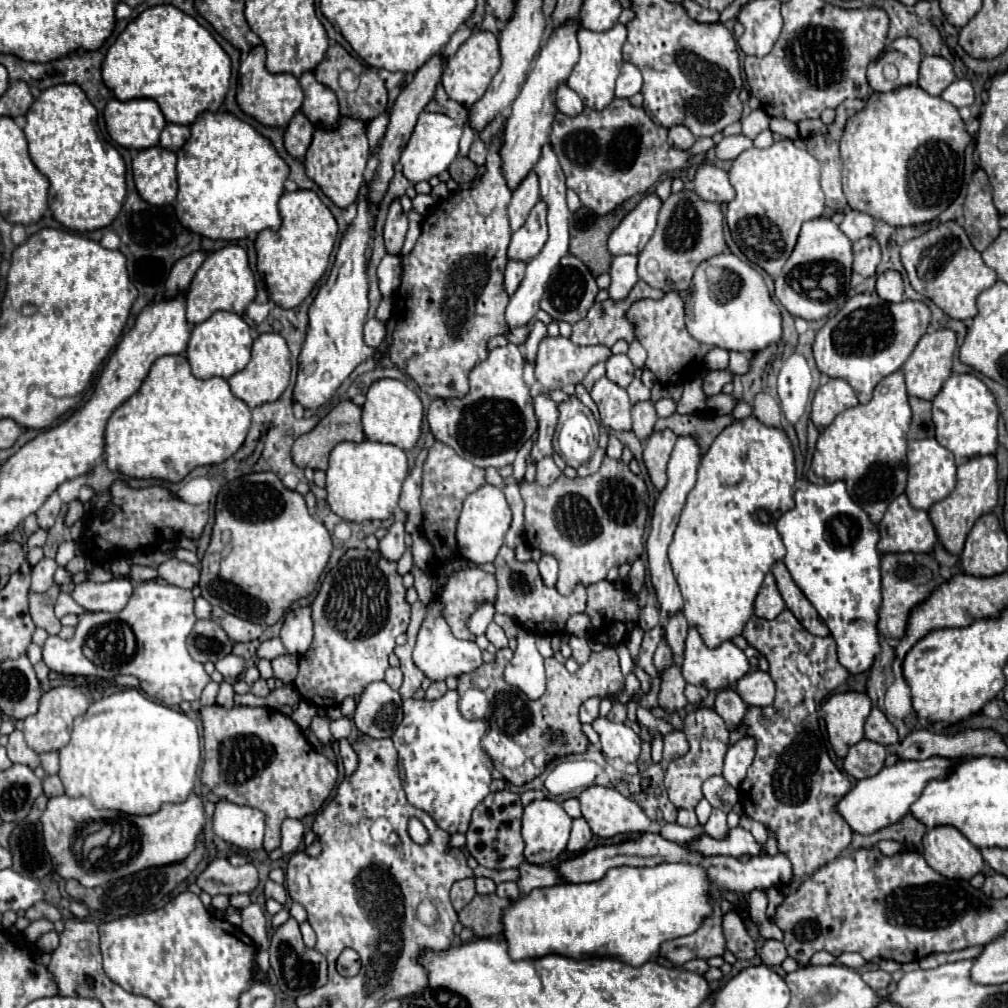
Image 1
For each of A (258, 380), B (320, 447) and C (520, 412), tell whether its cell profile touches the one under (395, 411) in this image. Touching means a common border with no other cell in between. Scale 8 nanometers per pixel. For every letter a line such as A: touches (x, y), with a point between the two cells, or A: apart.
A: apart
B: touches (361, 423)
C: touches (424, 415)

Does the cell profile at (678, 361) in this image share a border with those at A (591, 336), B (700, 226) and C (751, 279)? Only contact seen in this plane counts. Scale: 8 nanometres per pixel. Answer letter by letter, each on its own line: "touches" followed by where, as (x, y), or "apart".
A: touches (633, 304)
B: touches (674, 290)
C: touches (686, 326)

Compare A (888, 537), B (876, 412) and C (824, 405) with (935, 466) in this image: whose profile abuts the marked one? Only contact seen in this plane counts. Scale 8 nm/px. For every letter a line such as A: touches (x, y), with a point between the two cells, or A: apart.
A: touches (913, 505)
B: touches (906, 466)
C: apart

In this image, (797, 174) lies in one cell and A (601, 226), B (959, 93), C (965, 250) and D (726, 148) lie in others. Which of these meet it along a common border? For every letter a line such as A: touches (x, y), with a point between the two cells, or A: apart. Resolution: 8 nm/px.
A: apart
B: apart
C: apart
D: touches (742, 151)

